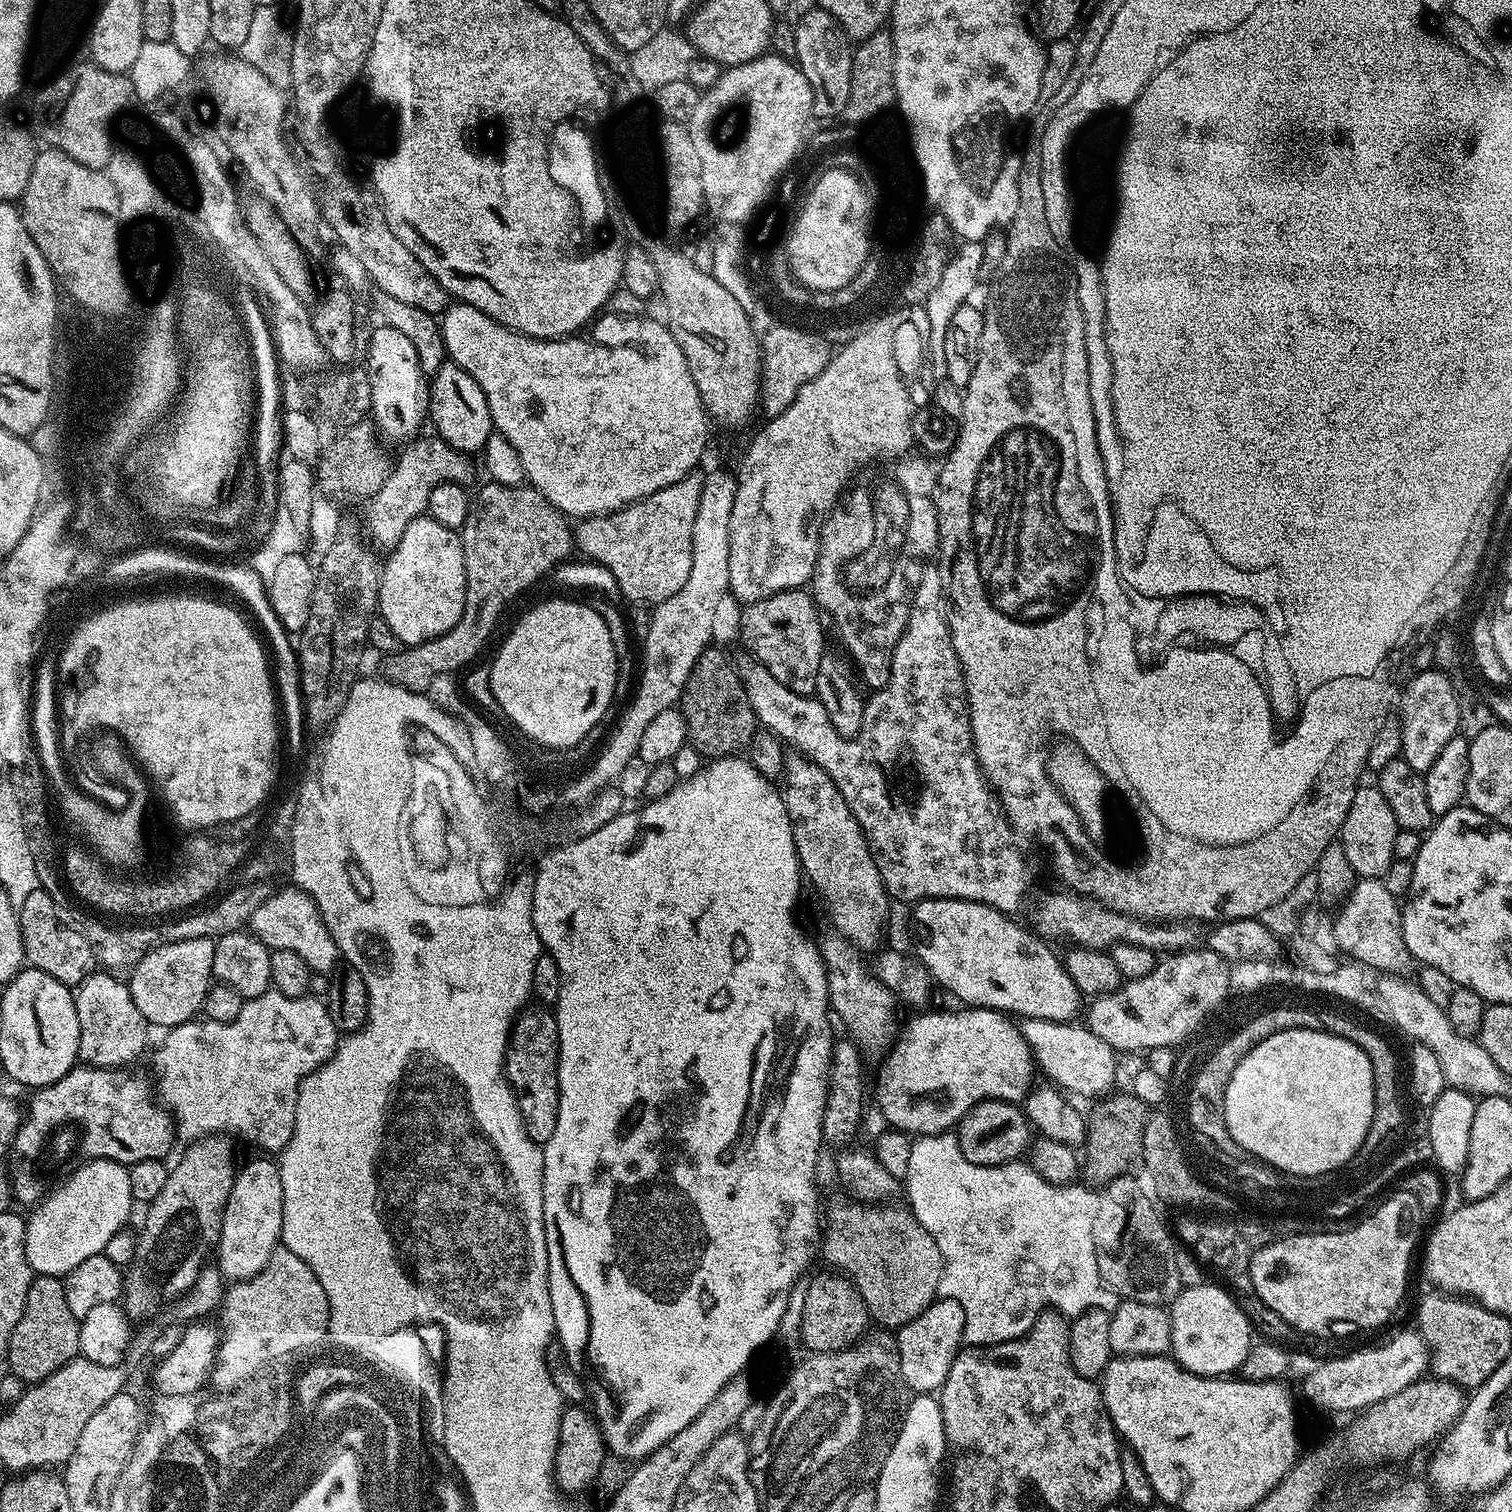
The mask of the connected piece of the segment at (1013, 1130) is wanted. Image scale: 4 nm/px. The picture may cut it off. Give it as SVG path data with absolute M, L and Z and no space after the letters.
M980 1100L960 1120L954 1129L954 1135L960 1153L966 1158L966 1162L974 1162L978 1166L998 1166L1019 1161L1025 1155L1030 1146L1030 1125L1027 1116L1015 1103L1007 1100Z

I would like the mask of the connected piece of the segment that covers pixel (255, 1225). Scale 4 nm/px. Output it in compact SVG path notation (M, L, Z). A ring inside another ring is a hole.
M275 1159L252 1160L245 1168L241 1167L234 1178L234 1186L230 1186L230 1198L226 1202L226 1210L222 1218L222 1230L220 1231L220 1260L218 1267L225 1281L248 1280L249 1277L261 1271L268 1265L272 1253L281 1243L280 1231L282 1230L282 1178L280 1177L280 1165Z

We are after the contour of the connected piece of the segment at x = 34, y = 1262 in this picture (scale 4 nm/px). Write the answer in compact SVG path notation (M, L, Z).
M94 1159L81 1163L56 1190L55 1188L38 1204L25 1223L24 1253L33 1273L42 1276L64 1277L86 1258L99 1256L110 1238L121 1231L134 1201L130 1190L128 1168L108 1159Z

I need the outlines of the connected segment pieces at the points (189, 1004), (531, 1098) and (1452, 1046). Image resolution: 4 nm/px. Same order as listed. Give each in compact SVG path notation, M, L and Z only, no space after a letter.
M191 935L188 941L158 946L140 959L136 969L130 973L127 986L132 991L134 1006L142 1010L149 1025L156 1027L157 1024L160 1030L177 1028L203 1009L206 994L214 983L215 945L215 939Z
M521 1011L508 1034L508 1050L504 1054L504 1075L508 1078L526 1130L535 1144L545 1145L554 1134L560 1105L560 1035L556 1017L551 1011Z
M1405 980L1401 985L1388 986L1387 998L1392 1003L1393 1015L1402 1026L1400 1032L1409 1040L1417 1037L1424 1039L1430 1050L1434 1050L1434 1055L1438 1057L1440 1073L1444 1076L1447 1087L1467 1092L1473 1098L1509 1095L1510 1078L1500 1069L1498 1062L1494 1062L1494 1058L1486 1054L1479 1039L1458 1034L1458 1030L1450 1026L1446 1009L1430 1002L1430 998L1426 998L1419 985Z

